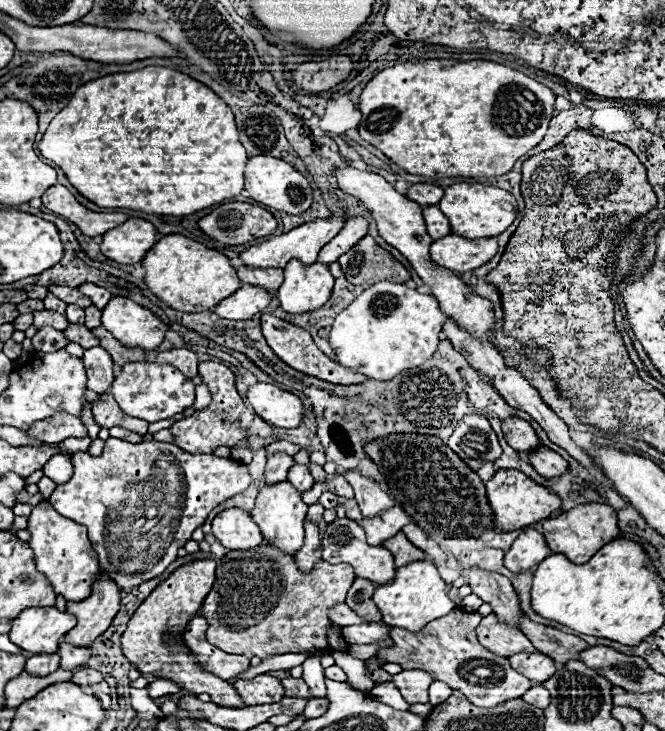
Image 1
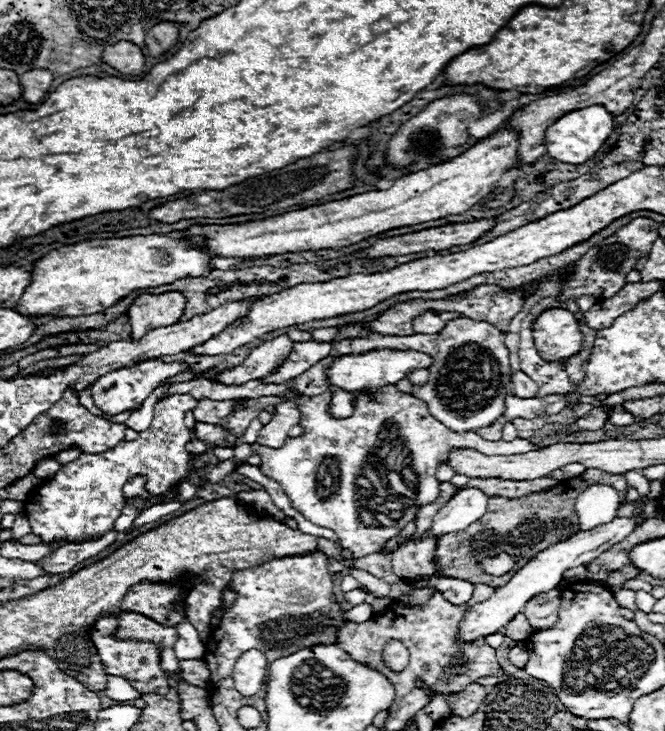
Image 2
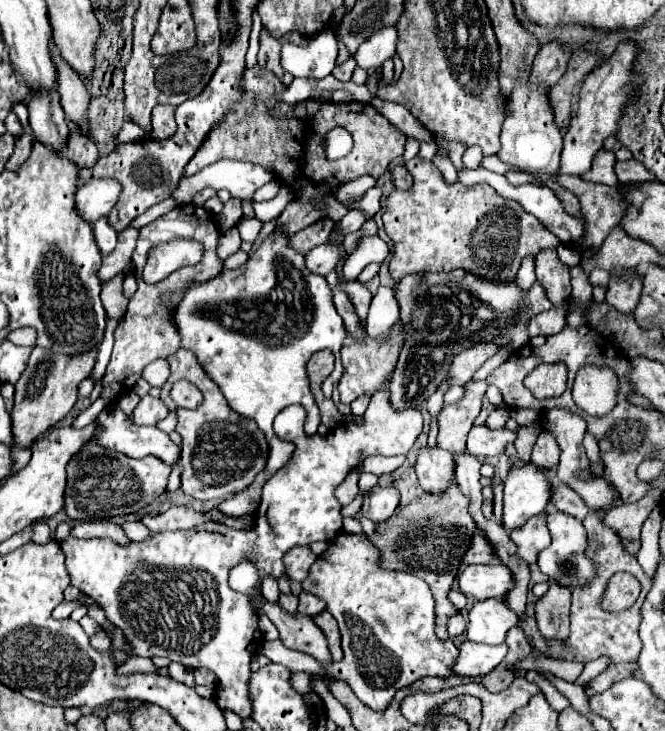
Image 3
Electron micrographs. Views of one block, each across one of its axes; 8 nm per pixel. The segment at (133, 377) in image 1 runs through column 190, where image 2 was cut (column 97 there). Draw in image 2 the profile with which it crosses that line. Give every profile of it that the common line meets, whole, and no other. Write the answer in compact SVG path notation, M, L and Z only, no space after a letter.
M144 360L140 364L136 364L134 368L120 368L120 370L112 370L104 376L100 376L94 384L92 384L92 398L96 402L96 406L108 414L118 414L122 410L138 410L142 406L142 402L152 394L152 390L166 378L176 376L180 372L186 370L186 364L180 362L170 362L170 364L162 364L160 360Z

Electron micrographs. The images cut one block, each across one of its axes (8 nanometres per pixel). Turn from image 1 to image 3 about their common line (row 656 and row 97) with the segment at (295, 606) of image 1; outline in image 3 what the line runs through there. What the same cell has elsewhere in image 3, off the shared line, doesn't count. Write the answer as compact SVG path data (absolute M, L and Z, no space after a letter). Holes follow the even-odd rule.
M259 65L246 68L242 86L248 92L248 100L244 100L244 104L236 104L236 110L228 112L224 124L212 130L212 136L208 136L208 140L200 146L196 156L188 162L184 170L186 174L196 174L204 166L214 164L222 158L256 162L268 166L268 170L274 170L278 180L292 186L292 190L296 194L302 194L304 200L310 200L312 196L318 200L320 194L332 192L340 184L346 184L364 174L380 178L388 170L390 162L404 154L402 146L406 140L404 132L400 132L394 124L390 124L370 104L364 102L334 104L322 100L306 100L304 104L296 104L294 108L288 108L284 104L280 108L274 108L272 112L264 112L264 108L260 108L260 100L264 100L264 96L272 96L274 92L284 90L284 86L272 72L262 69ZM256 92L258 100L254 102L252 96ZM334 126L344 126L352 134L354 148L348 156L328 162L324 160L324 150L320 144L324 140L324 134Z

